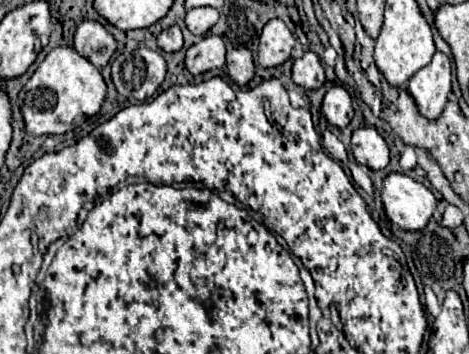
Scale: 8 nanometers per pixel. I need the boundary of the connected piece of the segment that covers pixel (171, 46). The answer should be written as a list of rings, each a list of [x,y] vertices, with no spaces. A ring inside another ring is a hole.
[[[170,26],[166,28],[160,36],[158,36],[158,46],[164,52],[178,52],[184,46],[184,36],[182,30],[178,26]]]

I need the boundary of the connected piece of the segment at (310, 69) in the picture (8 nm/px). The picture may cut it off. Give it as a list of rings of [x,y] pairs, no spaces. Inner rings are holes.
[[[306,52],[292,66],[292,80],[304,90],[316,90],[326,82],[320,58],[314,52]]]

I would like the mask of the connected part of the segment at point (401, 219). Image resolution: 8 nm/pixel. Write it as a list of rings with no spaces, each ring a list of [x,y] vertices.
[[[398,172],[384,178],[382,202],[390,222],[404,230],[422,230],[436,210],[434,194],[424,184]]]

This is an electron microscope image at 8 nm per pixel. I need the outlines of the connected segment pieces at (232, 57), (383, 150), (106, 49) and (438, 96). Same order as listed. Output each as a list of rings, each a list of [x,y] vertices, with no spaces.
[[[238,48],[238,50],[230,50],[228,52],[228,76],[238,84],[238,86],[246,86],[252,78],[254,78],[254,60],[250,50],[246,48]]]
[[[372,126],[354,130],[352,134],[352,154],[358,164],[364,164],[372,170],[382,170],[388,166],[390,150],[384,138]]]
[[[84,20],[74,34],[74,50],[90,60],[94,66],[104,68],[112,54],[116,52],[114,36],[94,20]]]
[[[438,50],[432,62],[420,68],[408,82],[408,92],[416,100],[418,110],[430,120],[442,114],[450,90],[452,90],[450,58]]]

